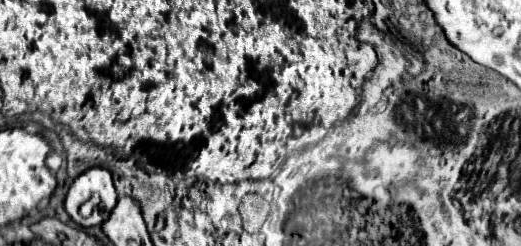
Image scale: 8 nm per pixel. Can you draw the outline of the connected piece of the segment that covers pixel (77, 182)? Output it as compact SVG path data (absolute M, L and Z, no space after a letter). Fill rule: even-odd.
M97 166L97 168L89 168L85 170L81 176L77 176L67 192L67 200L65 200L65 210L67 214L81 226L95 226L101 224L103 220L107 220L107 216L111 214L113 206L117 204L117 192L113 186L113 178L111 172ZM91 194L99 194L101 202L99 202L99 210L95 210L89 218L79 216L79 206L91 198Z

